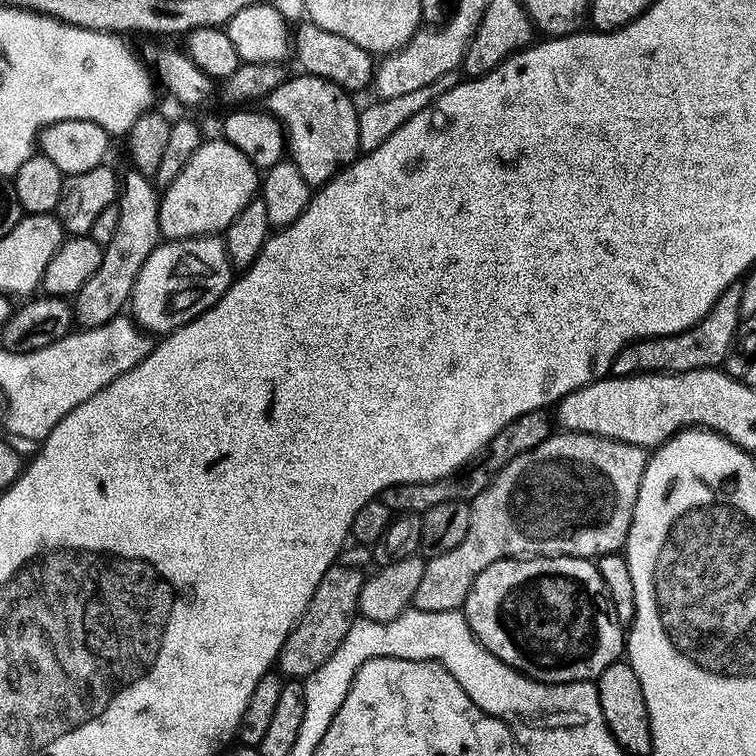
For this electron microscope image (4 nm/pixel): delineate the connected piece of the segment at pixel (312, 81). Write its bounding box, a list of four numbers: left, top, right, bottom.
[266,74,361,190]

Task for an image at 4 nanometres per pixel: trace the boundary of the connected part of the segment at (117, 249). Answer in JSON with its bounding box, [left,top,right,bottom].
[74,170,161,329]

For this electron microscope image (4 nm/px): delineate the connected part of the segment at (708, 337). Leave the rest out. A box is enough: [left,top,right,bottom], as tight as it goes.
[611,283,742,376]

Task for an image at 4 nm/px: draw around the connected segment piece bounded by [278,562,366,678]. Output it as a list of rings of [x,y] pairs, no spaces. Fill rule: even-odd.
[[[343,562],[329,566],[326,574],[322,574],[306,610],[280,648],[278,668],[285,677],[311,676],[314,670],[318,670],[318,666],[322,666],[322,662],[326,662],[326,658],[330,658],[330,654],[334,654],[334,650],[338,650],[338,646],[342,646],[346,634],[358,619],[360,597],[363,596],[365,587],[366,575],[364,576],[362,569]]]

